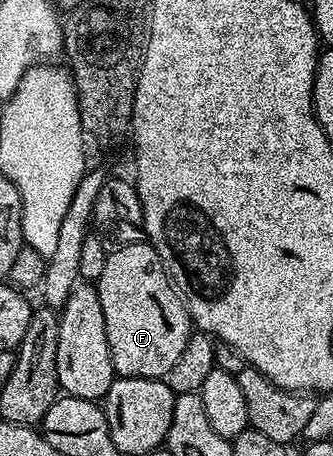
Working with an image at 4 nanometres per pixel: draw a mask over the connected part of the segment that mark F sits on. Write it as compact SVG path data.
M149 241L119 246L111 249L106 255L104 272L96 280L100 308L104 308L104 328L108 328L108 348L112 352L112 364L115 375L124 378L160 378L180 360L180 352L184 352L184 344L188 344L192 333L190 311L182 295L178 293L170 280L170 275L162 267L156 248Z

